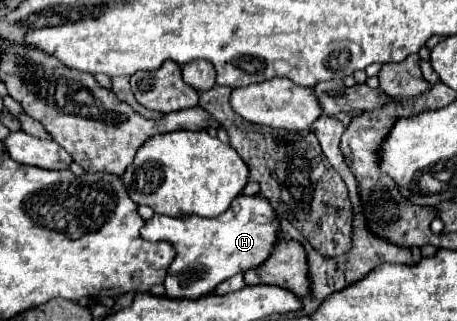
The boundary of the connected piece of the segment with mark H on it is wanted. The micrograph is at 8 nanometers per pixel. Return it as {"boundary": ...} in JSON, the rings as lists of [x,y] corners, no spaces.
{"boundary":[[[239,195],[227,211],[219,217],[185,217],[175,219],[167,215],[153,215],[145,221],[141,237],[145,241],[167,241],[175,249],[175,259],[167,269],[165,295],[173,299],[199,299],[235,273],[257,267],[267,259],[271,247],[277,243],[277,219],[275,211],[261,197]]]}

